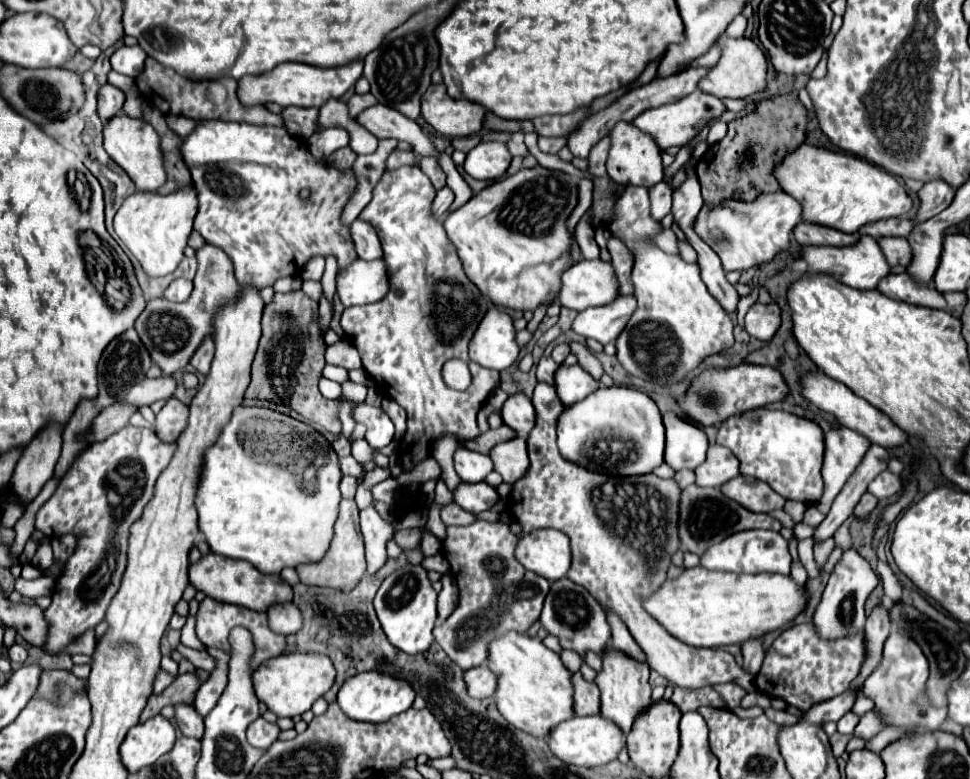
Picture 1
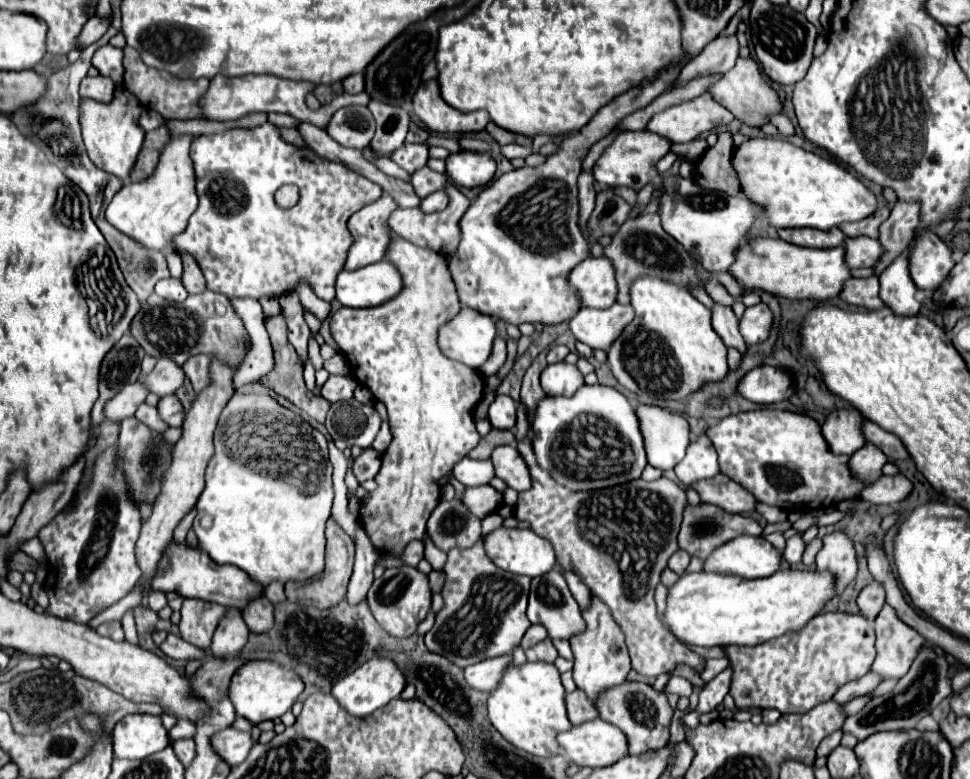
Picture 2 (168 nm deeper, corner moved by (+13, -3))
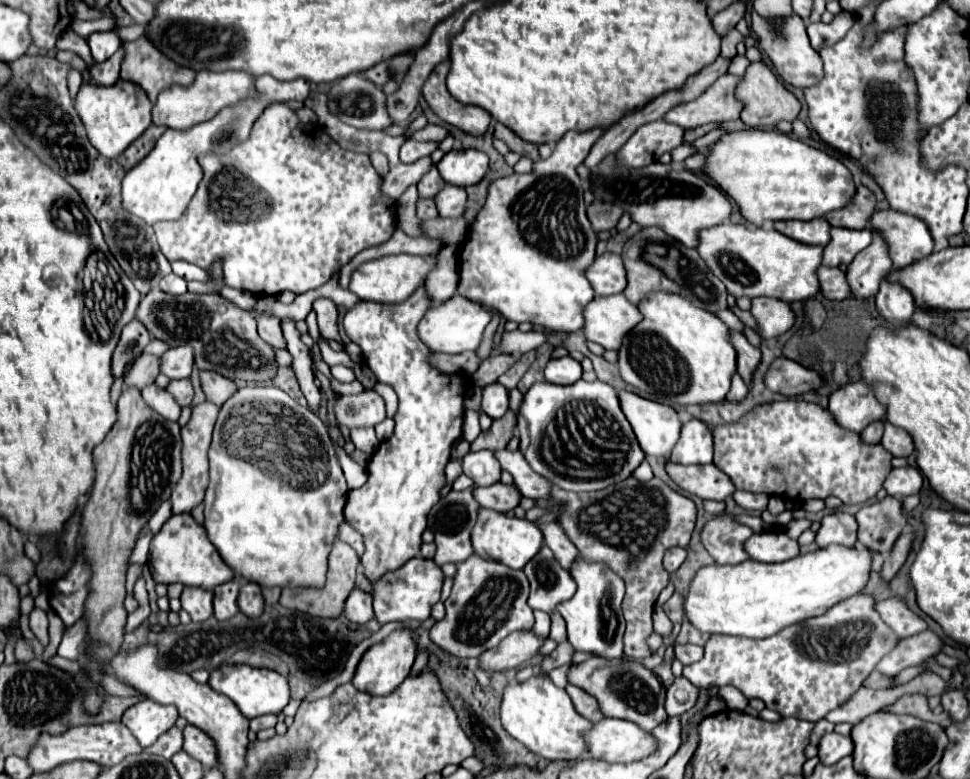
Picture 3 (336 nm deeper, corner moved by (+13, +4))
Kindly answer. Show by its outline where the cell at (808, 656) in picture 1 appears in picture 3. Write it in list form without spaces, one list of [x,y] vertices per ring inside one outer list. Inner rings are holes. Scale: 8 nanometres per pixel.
[[[858,593],[856,597],[850,597],[850,599],[834,605],[824,615],[794,623],[766,639],[710,635],[710,639],[704,645],[702,661],[684,667],[684,677],[700,689],[734,685],[748,699],[752,699],[752,697],[762,699],[768,709],[780,713],[782,717],[798,717],[798,719],[816,723],[816,721],[824,719],[838,705],[844,705],[860,689],[862,681],[872,673],[872,669],[878,665],[878,661],[884,655],[888,655],[898,643],[898,637],[880,619],[878,611],[874,609],[874,603],[876,601],[872,595]],[[802,645],[820,645],[820,649],[816,649],[816,653],[806,653],[806,649]]]

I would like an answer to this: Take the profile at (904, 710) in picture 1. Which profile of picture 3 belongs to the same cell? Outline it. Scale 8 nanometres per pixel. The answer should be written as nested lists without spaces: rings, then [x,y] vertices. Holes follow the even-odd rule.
[[[890,597],[890,599],[878,601],[876,607],[878,607],[878,613],[882,615],[882,619],[886,621],[886,625],[890,625],[890,629],[900,639],[922,633],[928,627],[926,621],[920,615],[916,615],[914,611],[910,611],[908,605],[900,597]]]

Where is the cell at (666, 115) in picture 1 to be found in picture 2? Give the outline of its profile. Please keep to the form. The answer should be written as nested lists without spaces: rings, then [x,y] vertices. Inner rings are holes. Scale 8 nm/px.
[[[702,94],[694,100],[686,100],[658,112],[650,118],[646,130],[672,142],[690,142],[698,134],[710,132],[724,122],[730,124],[732,120],[734,116],[724,106],[718,106],[710,94]]]

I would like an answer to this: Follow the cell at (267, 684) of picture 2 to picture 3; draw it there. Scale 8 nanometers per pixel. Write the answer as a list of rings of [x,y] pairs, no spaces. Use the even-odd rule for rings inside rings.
[[[220,665],[210,673],[208,685],[226,697],[234,701],[234,705],[240,709],[240,713],[248,719],[266,715],[266,713],[280,713],[288,701],[290,701],[290,689],[288,689],[288,679],[272,669],[256,669],[250,665]]]

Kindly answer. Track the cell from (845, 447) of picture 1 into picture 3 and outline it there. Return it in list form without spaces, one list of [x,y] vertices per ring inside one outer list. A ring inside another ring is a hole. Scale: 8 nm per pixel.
[[[864,379],[836,389],[830,395],[828,409],[844,429],[856,433],[870,425],[870,421],[878,421],[886,415],[886,405],[876,399],[874,389],[870,389]]]

